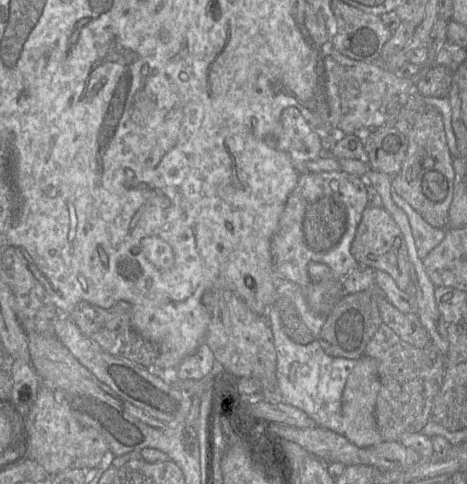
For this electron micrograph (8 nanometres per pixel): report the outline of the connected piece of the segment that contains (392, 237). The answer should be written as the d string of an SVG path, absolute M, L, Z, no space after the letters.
M367 207L363 211L350 250L359 265L386 272L399 289L405 291L410 284L410 264L405 240L394 219L383 207Z

